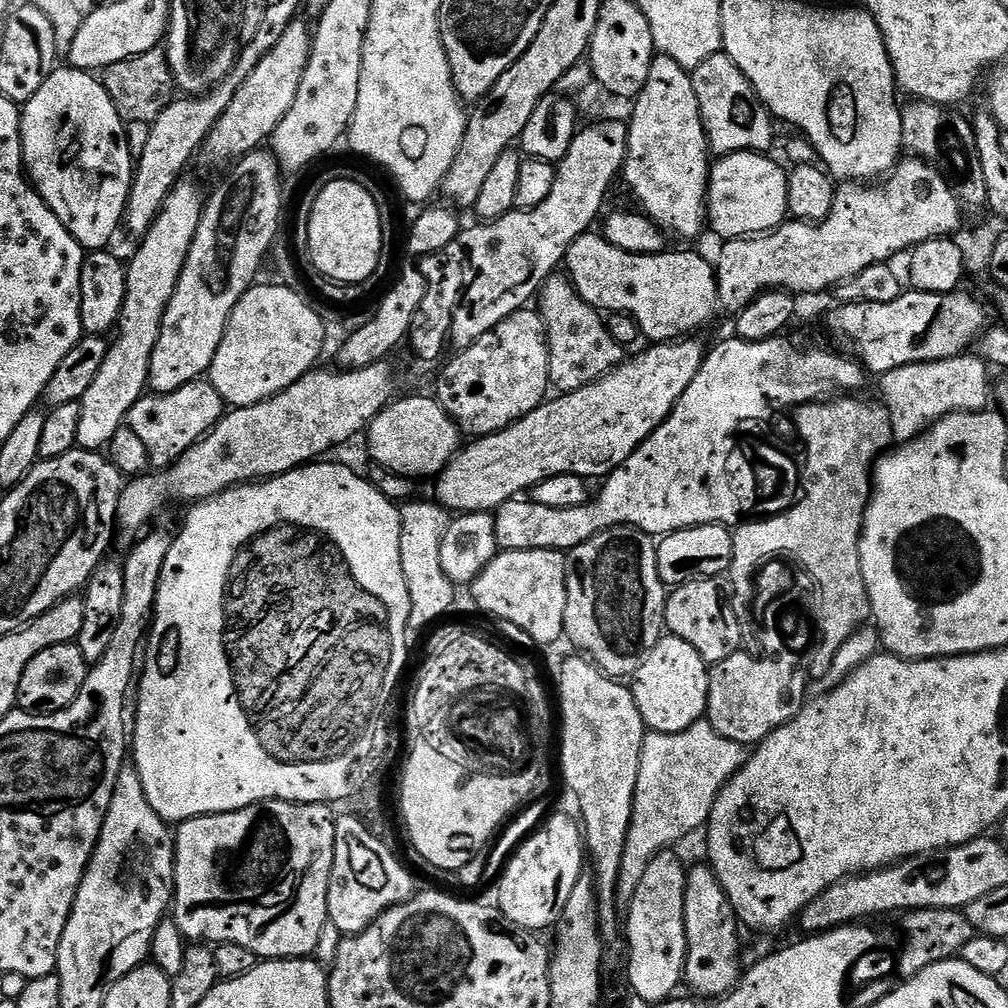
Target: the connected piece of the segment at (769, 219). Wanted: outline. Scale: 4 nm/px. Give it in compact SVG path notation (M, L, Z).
M730 152L719 157L720 160L711 165L708 174L708 219L707 223L710 228L713 228L718 235L721 236L721 241L727 242L729 240L743 240L745 238L751 238L761 235L766 232L772 232L774 229L780 227L789 219L790 213L788 211L788 172L786 168L783 168L776 160L771 160L771 155L763 152Z

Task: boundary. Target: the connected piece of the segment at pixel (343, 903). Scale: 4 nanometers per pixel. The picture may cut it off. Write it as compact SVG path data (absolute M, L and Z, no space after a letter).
M351 814L336 816L336 841L334 842L334 866L328 883L328 919L331 927L337 928L340 934L359 934L365 932L373 922L388 908L408 900L414 894L412 880L414 876L407 867L400 865L398 857L392 853L393 849L384 844L362 822L357 816Z

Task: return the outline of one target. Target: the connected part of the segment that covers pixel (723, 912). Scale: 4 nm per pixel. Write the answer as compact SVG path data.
M701 862L687 869L686 890L684 891L684 921L686 922L686 938L688 939L688 953L684 967L683 983L693 988L695 995L700 998L715 998L725 996L733 986L740 981L740 932L741 925L736 919L736 911L718 878L714 874L712 865Z

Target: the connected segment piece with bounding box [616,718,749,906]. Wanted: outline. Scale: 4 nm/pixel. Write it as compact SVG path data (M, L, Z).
M706 718L678 734L649 731L645 735L642 742L642 762L638 766L638 784L634 790L634 810L630 818L630 830L626 834L626 850L622 853L622 870L618 870L616 898L621 905L631 904L634 890L642 883L642 874L646 874L646 866L650 866L655 856L707 825L718 794L748 758L745 745L730 738L722 738L722 734L718 734L718 730L714 730L714 726Z

